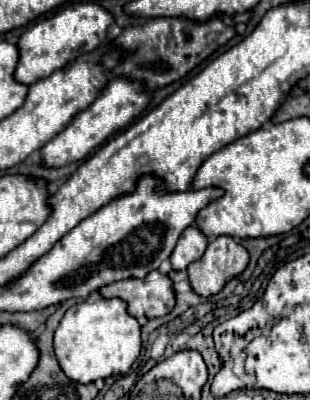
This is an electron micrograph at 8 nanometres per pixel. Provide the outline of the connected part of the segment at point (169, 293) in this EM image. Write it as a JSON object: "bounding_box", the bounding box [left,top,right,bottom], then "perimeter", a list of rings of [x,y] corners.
{"bounding_box":[100,270,176,318],"perimeter":[[[158,270],[150,272],[146,278],[126,278],[100,288],[104,298],[122,298],[128,302],[128,314],[134,318],[146,316],[166,316],[172,312],[176,298],[172,290],[172,280]]]}

